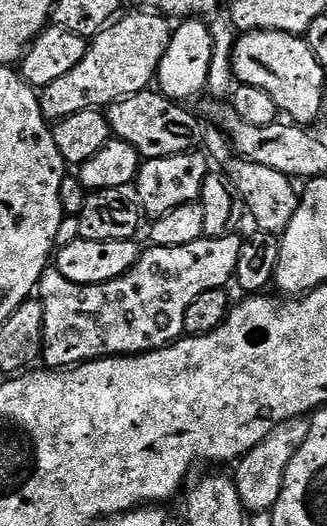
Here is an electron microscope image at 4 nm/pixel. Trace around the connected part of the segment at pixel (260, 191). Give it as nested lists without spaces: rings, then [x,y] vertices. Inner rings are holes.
[[[207,125],[203,129],[203,147],[211,161],[223,170],[230,181],[240,190],[243,205],[247,213],[254,218],[255,227],[262,232],[280,236],[286,231],[300,202],[300,194],[291,177],[280,174],[278,170],[269,169],[247,160],[246,157],[236,154],[229,137],[221,127]]]

